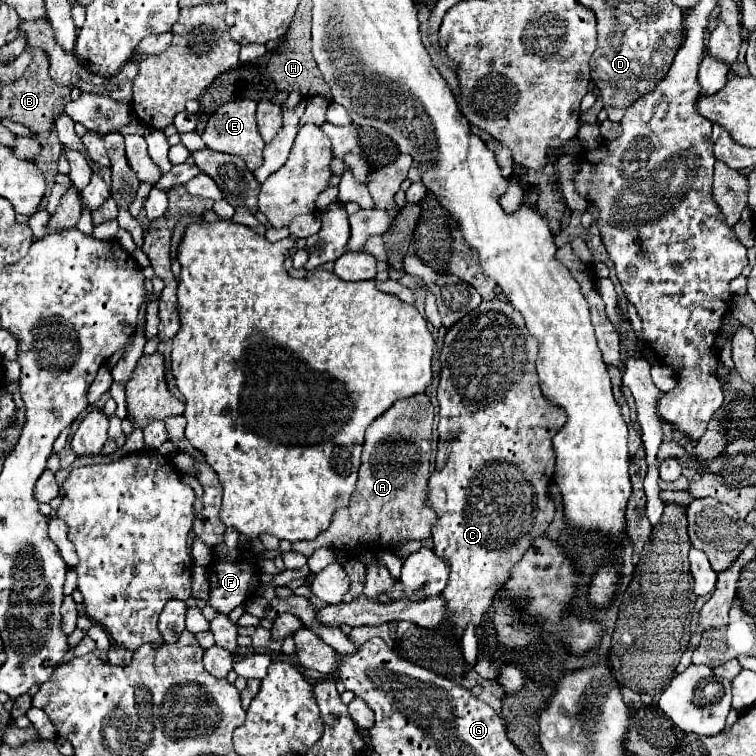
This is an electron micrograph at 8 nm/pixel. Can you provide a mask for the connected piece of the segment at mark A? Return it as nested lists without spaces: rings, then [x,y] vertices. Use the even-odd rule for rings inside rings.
[[[414,395],[410,399],[396,401],[382,417],[374,419],[366,429],[366,441],[362,451],[362,465],[358,473],[356,489],[350,497],[350,505],[334,513],[330,529],[318,535],[314,541],[296,541],[292,551],[310,557],[318,547],[340,547],[342,551],[354,553],[362,545],[400,545],[402,541],[418,541],[430,537],[430,529],[436,523],[436,513],[424,505],[428,477],[430,477],[430,441],[432,441],[432,419],[434,407],[426,395]]]

